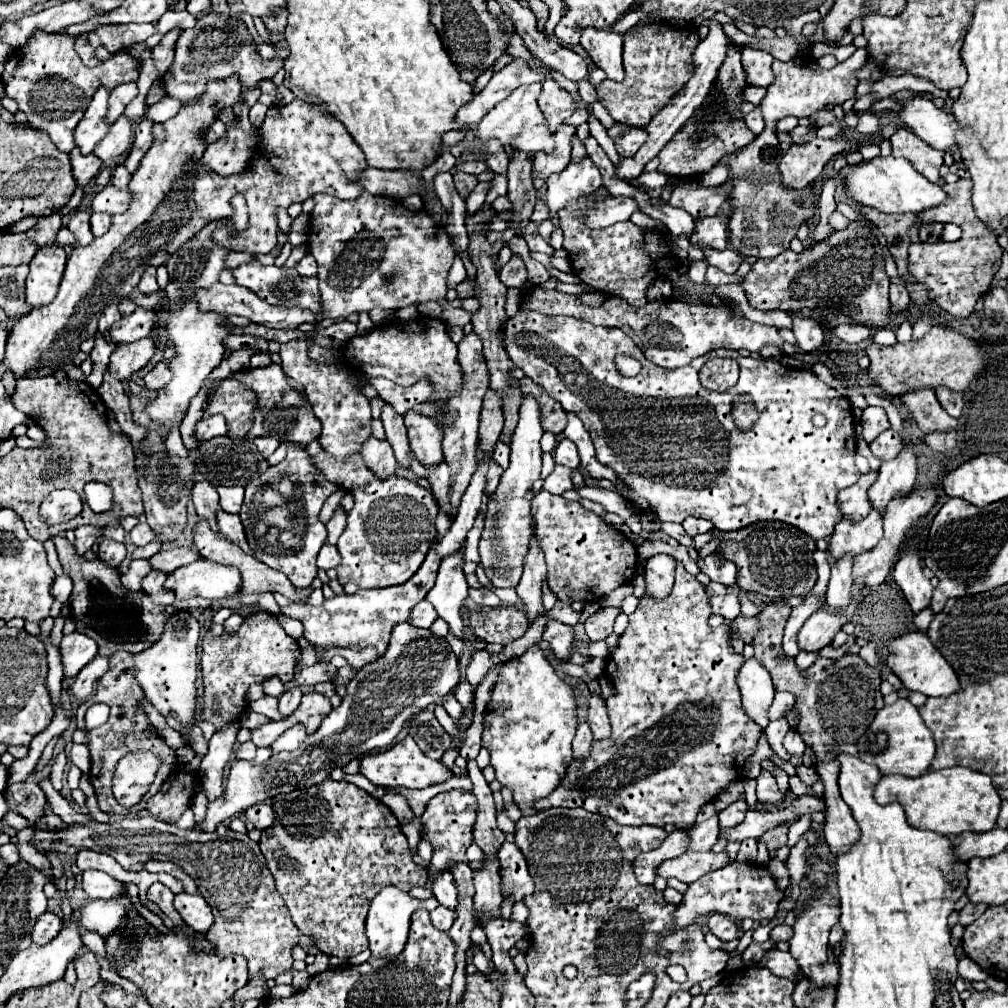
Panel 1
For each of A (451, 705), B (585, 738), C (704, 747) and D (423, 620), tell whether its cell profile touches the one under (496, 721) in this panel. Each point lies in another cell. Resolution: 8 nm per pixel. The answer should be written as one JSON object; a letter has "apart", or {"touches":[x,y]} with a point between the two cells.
{"A":"apart","B":{"touches":[571,747]},"C":{"touches":[553,790]},"D":"apart"}

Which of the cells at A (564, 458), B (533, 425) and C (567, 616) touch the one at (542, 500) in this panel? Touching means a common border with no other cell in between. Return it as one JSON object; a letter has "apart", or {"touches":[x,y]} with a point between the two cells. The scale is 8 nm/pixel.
{"A":"apart","B":{"touches":[530,510]},"C":{"touches":[563,601]}}

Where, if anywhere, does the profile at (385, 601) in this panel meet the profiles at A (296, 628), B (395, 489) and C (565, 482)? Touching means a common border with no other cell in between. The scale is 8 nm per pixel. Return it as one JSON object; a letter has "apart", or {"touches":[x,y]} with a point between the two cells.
{"A":{"touches":[295,619]},"B":{"touches":[392,585]},"C":"apart"}

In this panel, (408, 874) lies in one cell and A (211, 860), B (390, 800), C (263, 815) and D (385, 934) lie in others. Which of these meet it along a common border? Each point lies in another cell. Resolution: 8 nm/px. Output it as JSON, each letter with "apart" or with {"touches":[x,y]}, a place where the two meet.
{"A":{"touches":[277,889]},"B":{"touches":[391,810]},"C":{"touches":[273,813]},"D":{"touches":[369,906]}}

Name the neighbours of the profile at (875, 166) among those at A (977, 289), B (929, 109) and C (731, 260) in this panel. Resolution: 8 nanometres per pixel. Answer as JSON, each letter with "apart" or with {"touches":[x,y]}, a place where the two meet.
{"A":{"touches":[938,203]},"B":"apart","C":"apart"}

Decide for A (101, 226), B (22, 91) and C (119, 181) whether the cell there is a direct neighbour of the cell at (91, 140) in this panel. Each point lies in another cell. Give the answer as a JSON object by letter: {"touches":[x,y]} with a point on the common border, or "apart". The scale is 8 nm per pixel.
{"A":"apart","B":{"touches":[86,109]},"C":"apart"}

